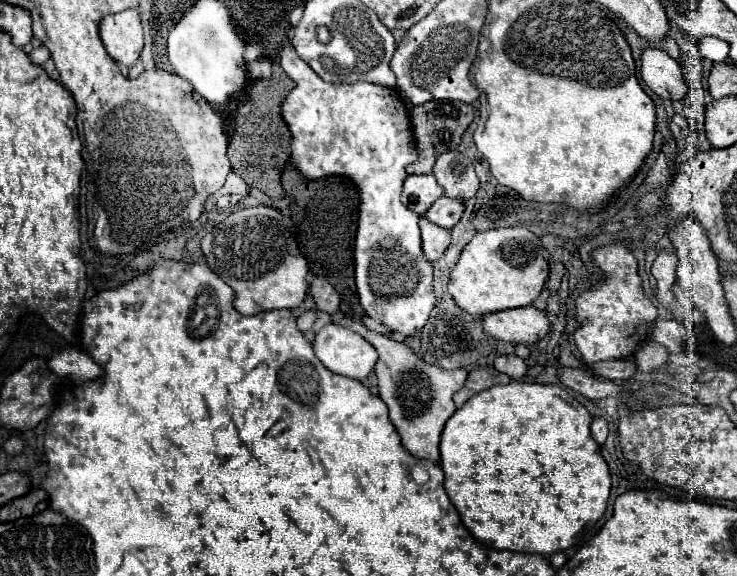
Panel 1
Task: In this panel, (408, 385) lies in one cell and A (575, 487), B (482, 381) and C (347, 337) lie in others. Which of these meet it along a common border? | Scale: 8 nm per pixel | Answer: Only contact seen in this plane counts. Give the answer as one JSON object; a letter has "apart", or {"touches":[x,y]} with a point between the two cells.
{"A":{"touches":[441,434]},"B":{"touches":[459,390]},"C":{"touches":[360,336]}}

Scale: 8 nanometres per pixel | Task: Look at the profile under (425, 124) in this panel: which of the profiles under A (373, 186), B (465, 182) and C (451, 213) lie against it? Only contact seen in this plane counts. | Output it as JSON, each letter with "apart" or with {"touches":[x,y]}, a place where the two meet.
{"A":{"touches":[414,138]},"B":{"touches":[439,154]},"C":"apart"}

